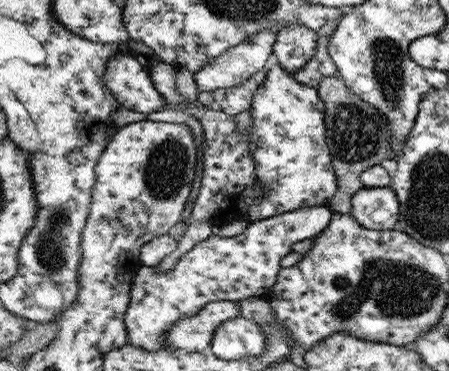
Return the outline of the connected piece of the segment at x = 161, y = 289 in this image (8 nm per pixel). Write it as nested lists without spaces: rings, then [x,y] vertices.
[[[324,205],[304,207],[292,212],[282,213],[276,217],[270,217],[258,221],[248,221],[244,230],[235,231],[233,234],[217,234],[199,242],[180,256],[170,272],[160,272],[157,267],[144,265],[138,278],[134,282],[134,298],[130,312],[126,314],[126,326],[130,330],[130,342],[134,347],[146,351],[172,350],[168,346],[168,330],[174,328],[175,322],[184,317],[194,317],[206,307],[206,304],[217,301],[229,301],[238,303],[252,296],[261,297],[270,288],[274,287],[280,274],[280,260],[293,252],[293,244],[304,239],[317,237],[329,222],[333,220],[333,210]]]

